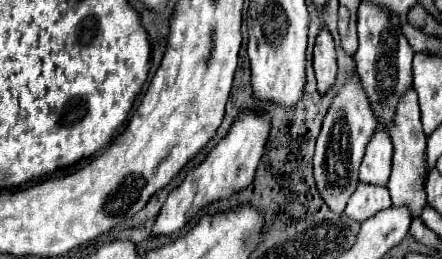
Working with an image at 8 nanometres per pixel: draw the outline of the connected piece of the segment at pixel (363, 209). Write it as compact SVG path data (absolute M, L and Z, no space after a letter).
M360 183L356 187L356 191L352 193L352 197L348 199L346 205L346 215L354 221L366 221L368 217L372 217L374 213L388 209L390 203L390 195L388 189L382 185L368 185L368 183Z

